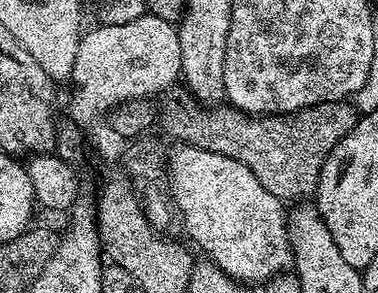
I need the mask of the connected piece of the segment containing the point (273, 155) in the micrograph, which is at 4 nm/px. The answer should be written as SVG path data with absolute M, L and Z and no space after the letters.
M187 91L181 93L180 98L170 98L165 103L164 109L162 105L158 113L159 124L161 126L164 124L165 131L170 136L176 137L172 139L185 145L197 145L206 151L230 155L230 159L238 159L238 163L246 163L246 167L254 171L254 179L258 179L258 183L262 183L262 187L266 187L270 195L279 197L285 203L292 203L297 199L308 199L315 194L318 179L322 175L322 167L330 151L334 151L334 147L342 138L350 135L350 131L354 131L358 120L357 109L351 100L322 103L312 109L303 110L291 119L284 115L254 118L231 107L213 109L205 107L191 93Z

